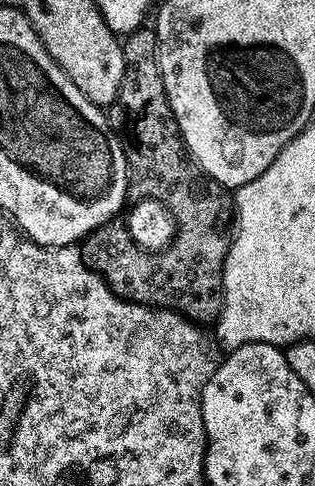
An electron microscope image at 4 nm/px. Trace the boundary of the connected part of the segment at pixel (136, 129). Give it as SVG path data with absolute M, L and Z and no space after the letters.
M142 27L135 30L134 33L128 34L124 38L123 48L125 50L125 70L123 71L123 83L119 87L119 95L117 96L116 104L121 105L121 129L119 125L119 136L121 138L121 146L125 152L125 158L129 164L130 174L146 189L144 191L150 198L159 200L169 209L171 215L174 217L174 223L176 225L176 237L173 239L171 245L168 248L162 249L161 252L149 252L145 249L141 249L137 246L129 234L126 226L119 223L110 223L107 225L100 225L93 232L88 233L85 238L80 242L79 248L81 251L81 258L84 263L91 263L91 269L94 267L101 267L101 269L107 269L109 277L106 282L112 287L115 293L120 294L121 297L128 301L137 301L141 305L152 305L154 307L160 307L163 309L175 309L178 312L184 313L187 317L194 319L199 323L216 322L217 318L221 316L221 302L223 300L223 290L221 288L221 280L225 274L225 257L229 254L229 243L231 240L231 226L235 221L235 201L231 196L230 190L225 186L219 184L214 177L207 175L201 170L200 165L193 160L193 156L190 155L189 150L185 148L185 140L181 137L181 132L177 126L177 120L173 117L173 112L169 106L169 96L165 90L165 84L163 83L163 75L161 74L161 68L157 62L157 30L153 27Z

